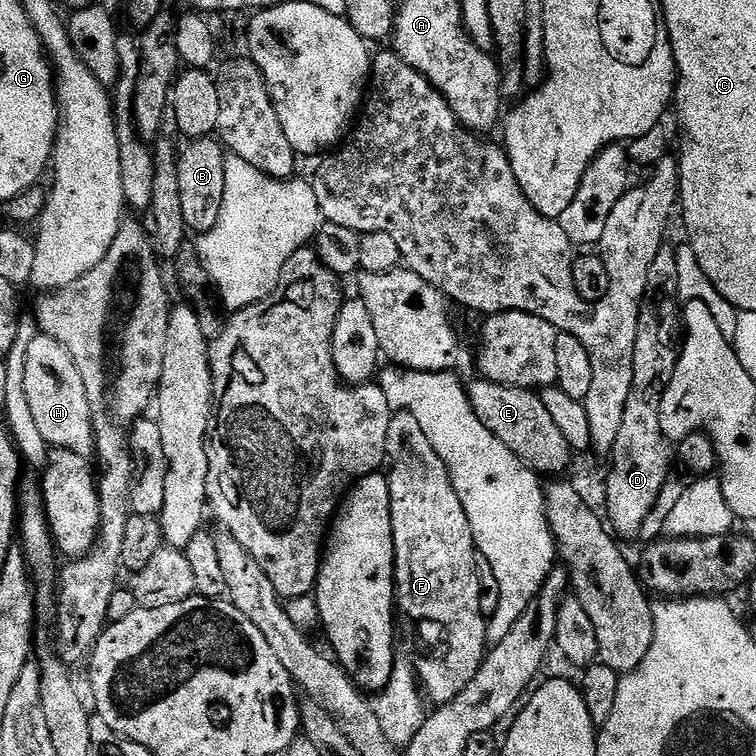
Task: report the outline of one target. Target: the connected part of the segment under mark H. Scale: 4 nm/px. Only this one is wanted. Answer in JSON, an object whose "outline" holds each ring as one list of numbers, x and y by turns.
{"outline":[[41,332,30,342,27,351,26,394,33,419,49,447,71,450,88,459,95,455,96,434,81,371,64,344]]}

